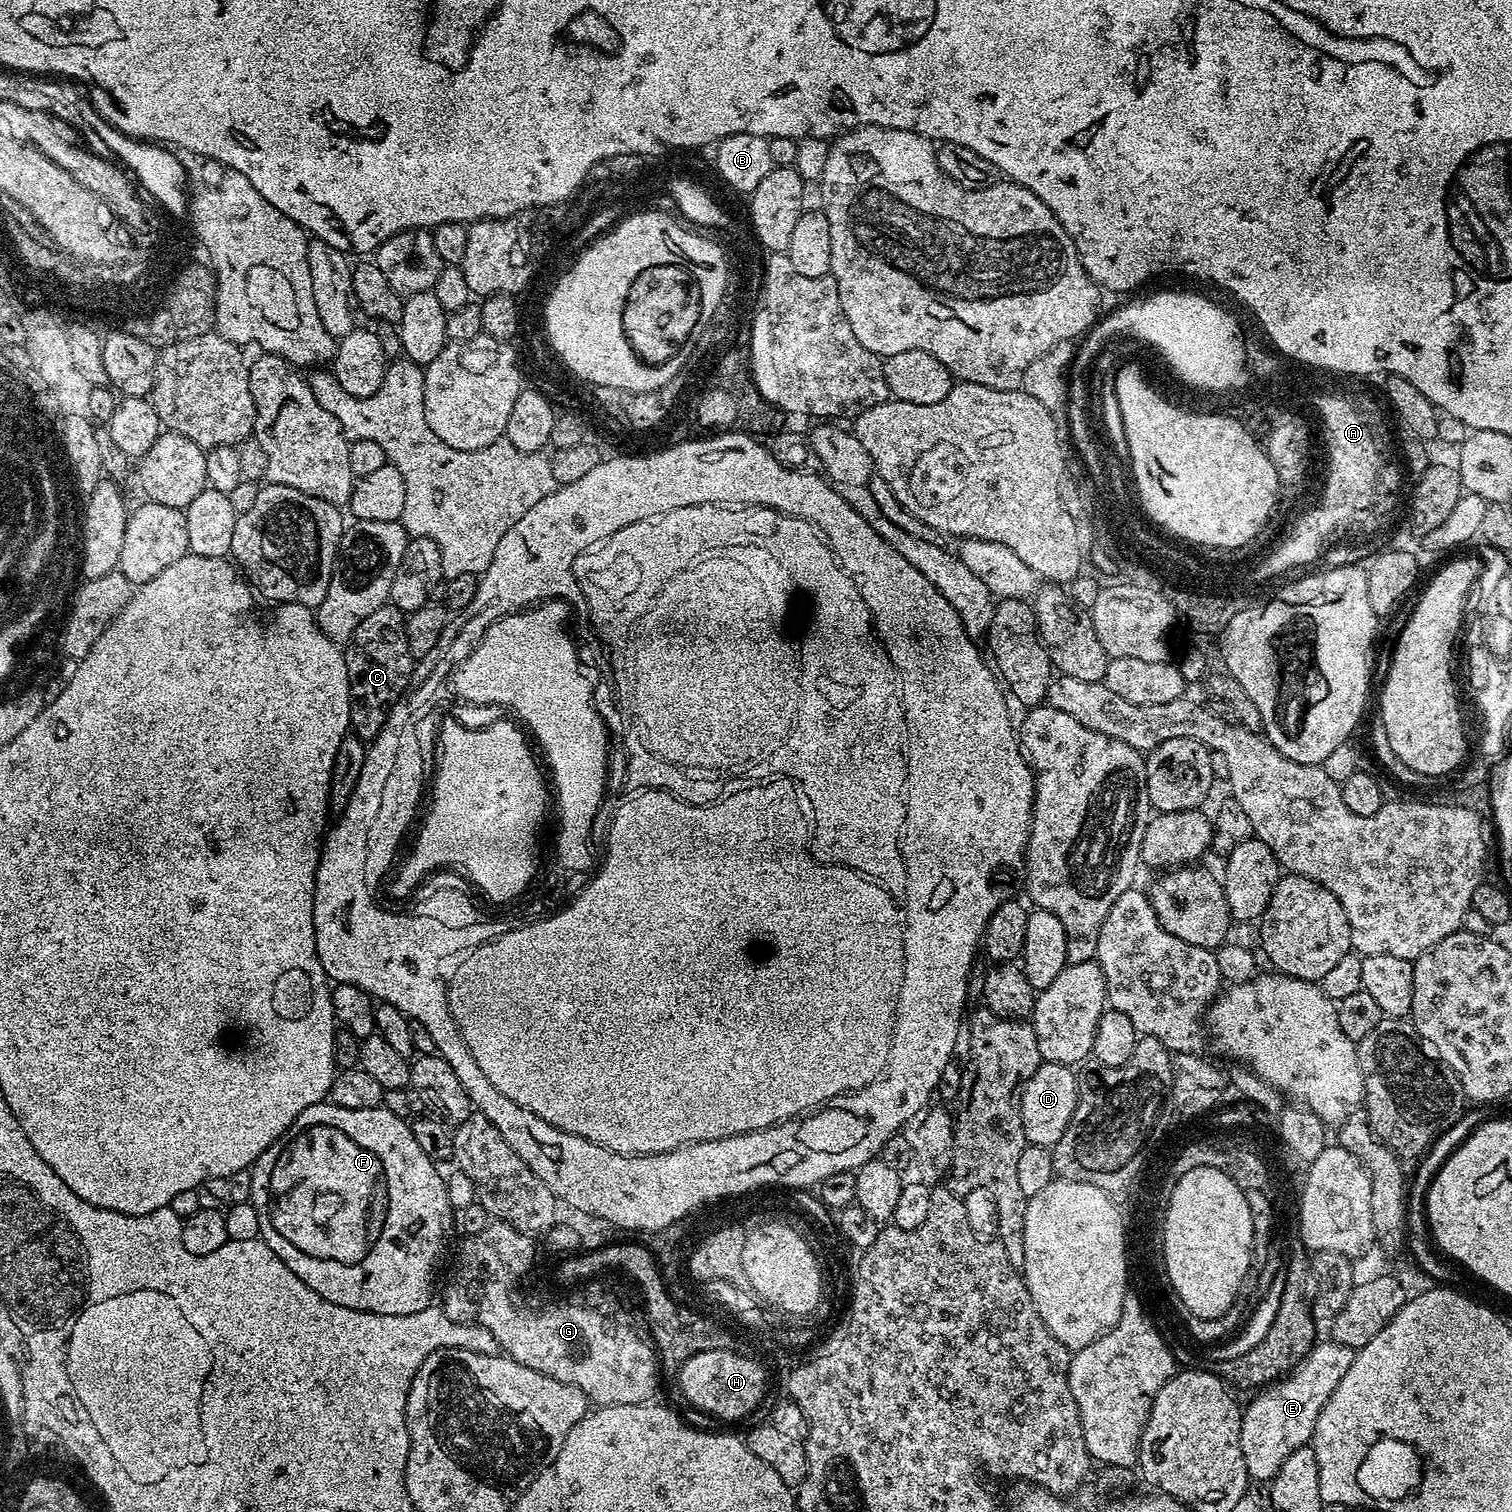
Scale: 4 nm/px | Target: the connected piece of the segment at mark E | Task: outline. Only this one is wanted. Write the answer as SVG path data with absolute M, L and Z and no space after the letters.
M1331 1338L1321 1339L1298 1367L1292 1369L1282 1380L1269 1384L1257 1391L1243 1409L1240 1418L1240 1441L1242 1458L1246 1458L1246 1470L1253 1481L1271 1481L1282 1466L1282 1462L1312 1439L1314 1422L1322 1406L1334 1394L1338 1382L1346 1378L1346 1370L1354 1362L1356 1352L1336 1343Z

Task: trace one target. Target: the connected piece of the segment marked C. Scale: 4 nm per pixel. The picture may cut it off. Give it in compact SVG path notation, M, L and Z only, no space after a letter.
M391 604L384 605L358 626L346 646L344 653L352 696L350 726L353 735L365 742L375 740L388 718L389 709L409 687L415 659L406 640L406 620L404 612Z

